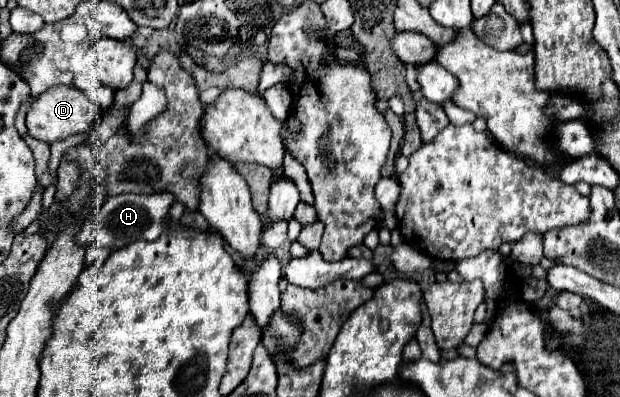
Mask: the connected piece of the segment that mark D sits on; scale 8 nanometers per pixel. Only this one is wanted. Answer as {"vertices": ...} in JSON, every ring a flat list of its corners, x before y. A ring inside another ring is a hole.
{"vertices":[[52,86,44,94,34,98,34,102,30,104,30,108,26,112,26,126,28,126,28,134,32,138,52,144,66,136,72,136,78,132,88,132,92,122,96,120,96,116,98,116,98,108,78,88]]}

